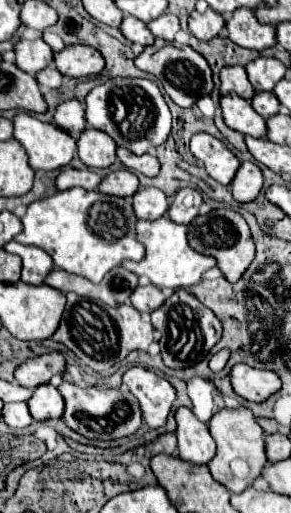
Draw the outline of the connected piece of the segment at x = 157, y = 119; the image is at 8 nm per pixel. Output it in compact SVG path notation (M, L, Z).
M109 78L87 94L85 104L87 124L109 134L117 146L125 146L137 156L163 144L171 132L171 112L157 84L151 80Z

